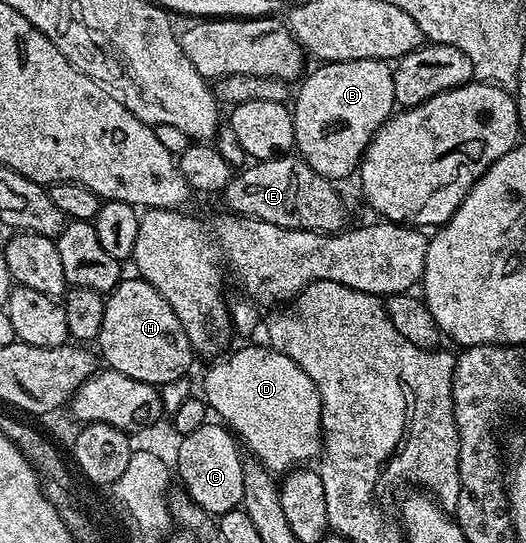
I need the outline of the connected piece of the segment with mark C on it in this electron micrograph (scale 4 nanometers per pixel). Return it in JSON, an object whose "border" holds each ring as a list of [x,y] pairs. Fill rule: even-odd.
{"border":[[[208,422],[201,426],[201,430],[193,430],[193,434],[182,437],[178,443],[179,453],[175,456],[174,467],[177,480],[183,483],[180,484],[182,491],[197,502],[201,510],[210,512],[215,518],[240,507],[243,502],[243,460],[235,449],[236,437],[222,423]]]}

